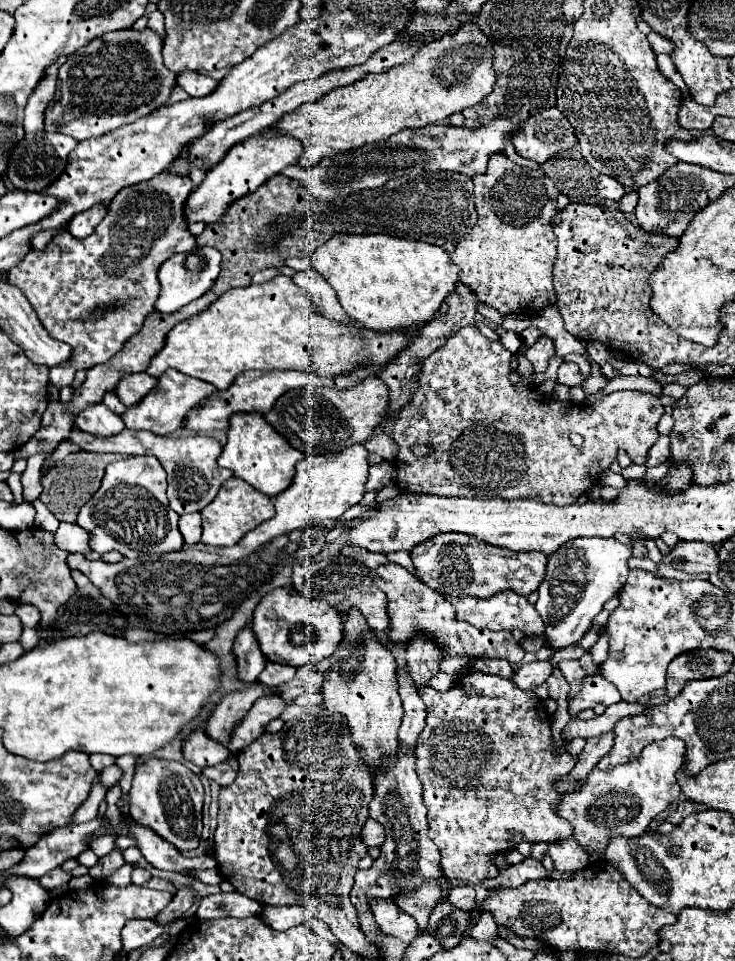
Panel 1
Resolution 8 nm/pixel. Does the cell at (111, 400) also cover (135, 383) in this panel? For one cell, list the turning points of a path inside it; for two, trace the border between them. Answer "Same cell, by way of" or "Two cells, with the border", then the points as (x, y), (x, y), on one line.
Two cells, with the border (116, 392), (116, 396), (118, 396), (118, 398), (122, 401), (122, 404), (124, 404), (124, 406), (127, 406), (127, 408)

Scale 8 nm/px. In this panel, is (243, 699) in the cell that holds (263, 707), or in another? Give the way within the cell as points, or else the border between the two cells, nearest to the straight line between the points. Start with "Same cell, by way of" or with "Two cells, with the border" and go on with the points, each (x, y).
Two cells, with the border (226, 746), (233, 727), (242, 721), (242, 718), (250, 711), (254, 702), (262, 696), (277, 693)

